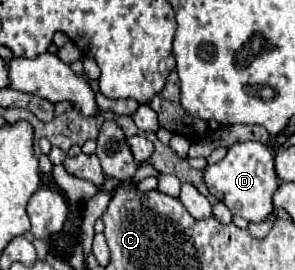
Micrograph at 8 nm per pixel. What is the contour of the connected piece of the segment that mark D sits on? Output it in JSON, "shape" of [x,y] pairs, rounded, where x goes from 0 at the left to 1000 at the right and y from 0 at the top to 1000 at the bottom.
{"shape":[[[885,522],[803,530],[742,604],[695,626],[695,678],[708,707],[736,722],[736,737],[763,752],[790,796],[817,796],[858,826],[905,819],[932,781],[919,730],[946,700],[946,656],[932,619],[905,611],[905,559],[919,552]]]}

